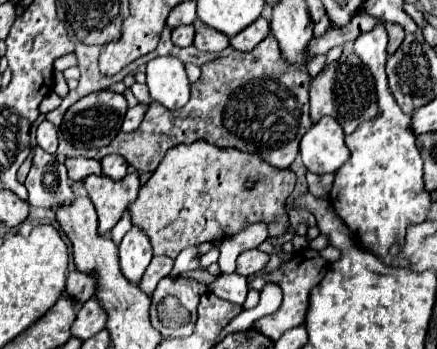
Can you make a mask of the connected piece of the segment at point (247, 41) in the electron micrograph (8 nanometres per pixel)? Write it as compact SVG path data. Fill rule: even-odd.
M259 17L257 21L253 21L247 29L243 29L241 33L237 33L233 39L231 39L231 45L239 51L251 51L257 43L261 43L267 35L271 33L269 29L269 21Z

